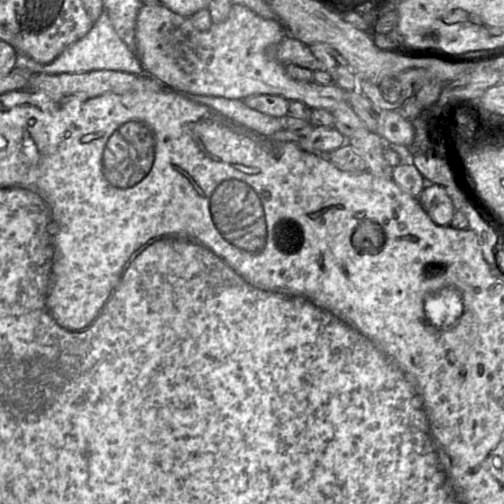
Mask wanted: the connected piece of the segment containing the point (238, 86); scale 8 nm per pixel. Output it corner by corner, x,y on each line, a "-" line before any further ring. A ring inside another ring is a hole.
161,3
143,4
136,19
136,55
147,74
165,87
180,93
239,100
251,95
279,95
289,101
301,101
311,109
327,111
333,111
341,102
348,102
348,93
336,84
321,85
313,80
307,82
289,77
285,65
275,58
274,48
286,36
288,31
279,20
265,19
239,4
232,5
223,22
212,23
207,30
197,29
190,17
179,15

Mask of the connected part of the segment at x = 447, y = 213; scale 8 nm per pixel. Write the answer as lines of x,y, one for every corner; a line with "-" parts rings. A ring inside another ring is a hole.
426,183
417,199
435,224
450,226
455,207
453,200
443,186

